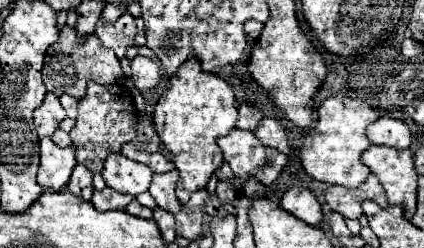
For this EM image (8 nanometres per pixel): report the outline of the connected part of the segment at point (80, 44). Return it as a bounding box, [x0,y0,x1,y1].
[42,25,124,99]

